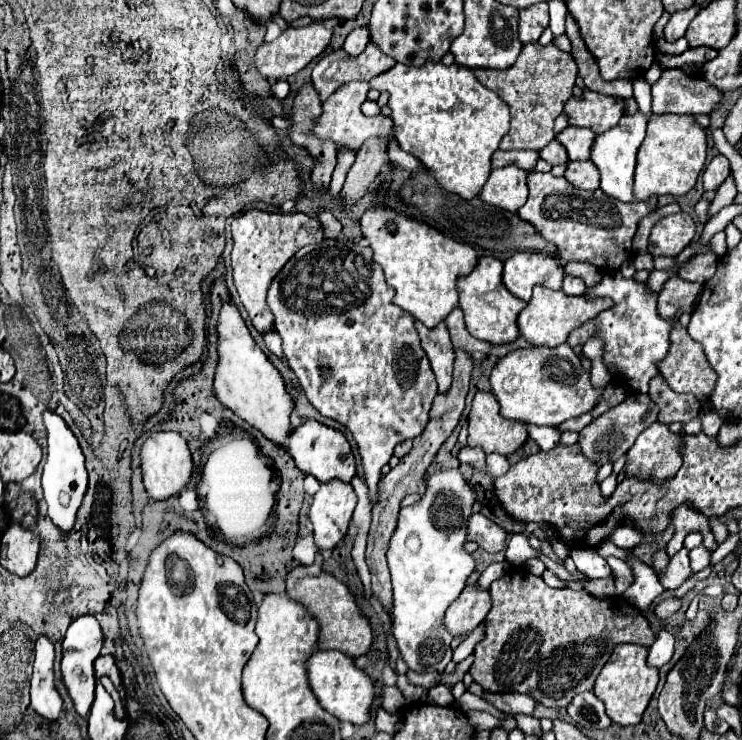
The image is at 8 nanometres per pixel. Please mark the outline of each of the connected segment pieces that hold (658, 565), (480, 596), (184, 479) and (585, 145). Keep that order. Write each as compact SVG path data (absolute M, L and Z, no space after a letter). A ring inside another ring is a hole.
M659 547L659 549L653 553L653 569L655 569L657 573L665 571L667 565L669 565L669 561L671 561L671 557L667 555L667 547Z
M477 585L463 589L463 593L451 603L445 613L445 629L453 637L463 637L471 633L489 613L491 609L491 595L489 591L477 589Z
M157 431L149 439L145 439L145 443L141 445L141 451L139 451L139 461L141 461L139 467L143 473L145 489L147 489L149 497L155 501L167 499L167 497L179 493L189 483L189 477L193 473L193 461L191 461L187 441L181 433L175 433L175 431Z
M565 127L561 133L557 133L557 141L567 149L571 161L589 159L593 139L595 133L585 127Z

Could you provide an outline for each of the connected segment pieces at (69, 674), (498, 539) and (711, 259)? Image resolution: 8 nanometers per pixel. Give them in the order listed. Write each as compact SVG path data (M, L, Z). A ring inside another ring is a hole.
M83 615L83 617L77 617L67 633L65 633L65 639L63 639L63 659L61 659L61 677L63 677L63 683L69 691L69 697L75 705L75 711L81 715L81 717L87 717L89 709L91 709L91 703L93 703L93 693L95 693L95 671L93 671L93 661L99 657L99 651L101 651L101 645L103 645L103 633L101 633L101 627L97 623L97 619L93 615Z
M473 513L467 523L467 541L475 541L489 553L497 553L505 545L505 529L489 521L481 513Z
M709 251L699 253L695 257L691 257L689 261L685 261L685 265L679 267L679 277L685 281L695 281L695 283L705 283L715 275L715 267L717 267L717 257Z

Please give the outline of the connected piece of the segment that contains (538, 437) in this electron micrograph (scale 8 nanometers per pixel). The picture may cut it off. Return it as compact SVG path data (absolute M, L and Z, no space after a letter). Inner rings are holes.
M529 427L531 437L537 441L541 451L549 451L559 443L561 433L555 431L555 427Z

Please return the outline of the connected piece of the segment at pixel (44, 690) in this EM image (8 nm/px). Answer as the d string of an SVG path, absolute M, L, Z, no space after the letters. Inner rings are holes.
M47 637L35 643L35 663L31 675L31 707L47 721L57 721L61 715L61 697L53 683L55 649Z

